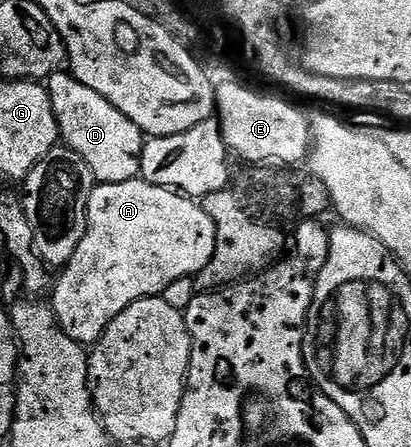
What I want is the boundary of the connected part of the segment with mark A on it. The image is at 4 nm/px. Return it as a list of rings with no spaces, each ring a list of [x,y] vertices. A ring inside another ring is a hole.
[[[142,177],[128,182],[104,182],[96,185],[89,196],[87,205],[87,227],[85,236],[81,236],[81,244],[77,244],[77,252],[67,265],[62,267],[63,274],[54,279],[53,293],[49,301],[55,310],[59,327],[74,342],[94,344],[109,328],[109,324],[129,304],[142,298],[154,298],[162,295],[173,280],[194,278],[213,260],[217,232],[209,212],[196,199],[179,193],[178,190],[166,190],[144,182]]]

